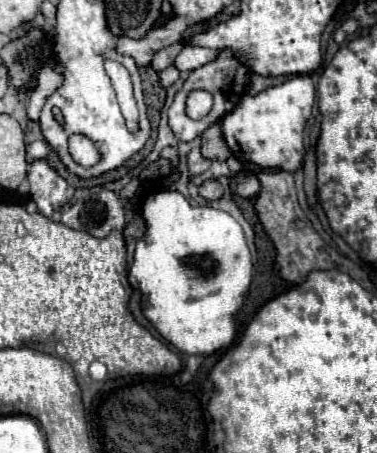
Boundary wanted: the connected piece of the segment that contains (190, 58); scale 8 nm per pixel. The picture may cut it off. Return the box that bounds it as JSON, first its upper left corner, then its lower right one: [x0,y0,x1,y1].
[174,46,218,72]

